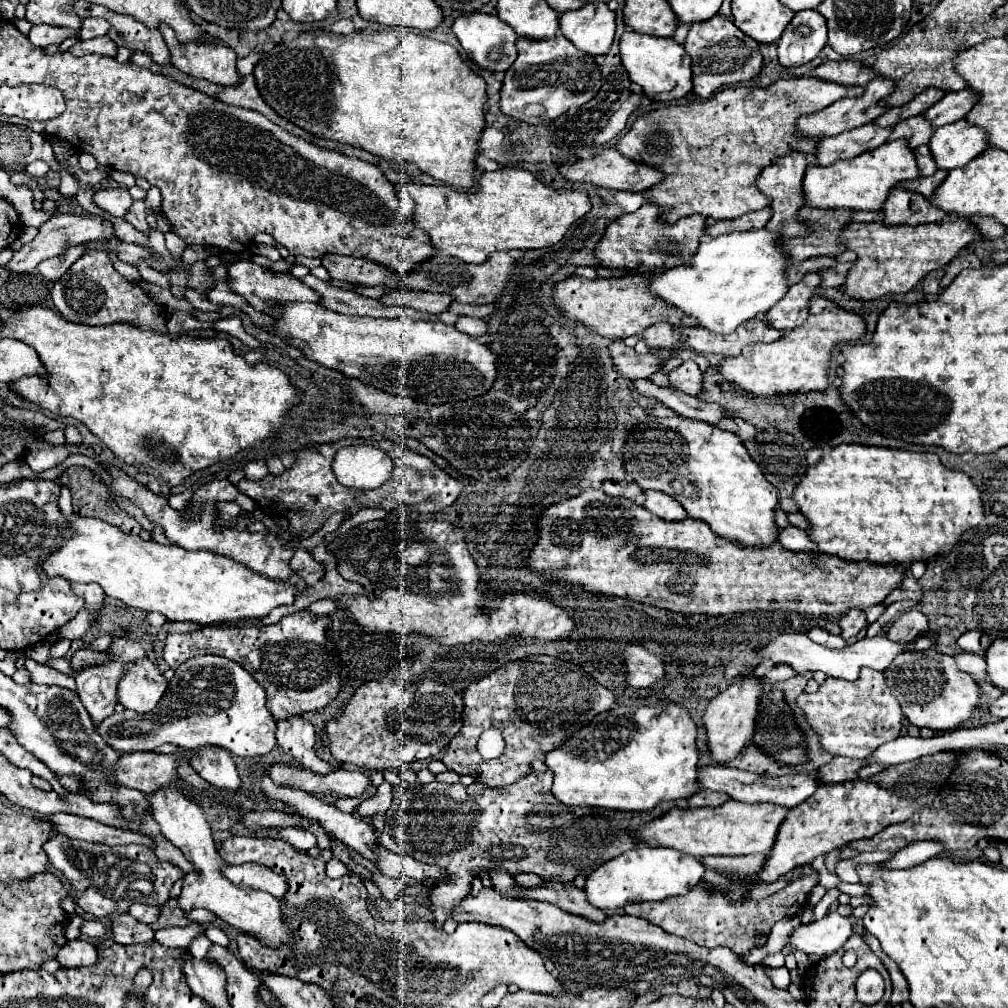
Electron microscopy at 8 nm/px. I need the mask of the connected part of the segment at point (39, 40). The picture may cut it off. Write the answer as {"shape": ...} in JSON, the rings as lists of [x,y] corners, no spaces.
{"shape":[[[39,24],[33,26],[29,32],[29,40],[33,46],[45,48],[49,44],[61,44],[65,38],[69,36],[77,36],[75,30],[67,30],[67,28],[57,28],[57,26],[49,26],[49,24]]]}

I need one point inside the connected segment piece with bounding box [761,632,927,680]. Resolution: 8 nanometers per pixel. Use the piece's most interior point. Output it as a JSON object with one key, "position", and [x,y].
{"position":[797,650]}

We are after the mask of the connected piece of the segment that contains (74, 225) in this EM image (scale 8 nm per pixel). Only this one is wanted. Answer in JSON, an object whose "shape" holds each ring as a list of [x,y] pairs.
{"shape":[[[57,214],[57,216],[49,218],[39,228],[39,234],[35,236],[35,240],[31,244],[27,244],[19,252],[15,252],[15,256],[9,262],[9,272],[11,274],[33,272],[41,260],[47,260],[51,256],[63,254],[63,250],[69,248],[69,246],[73,246],[73,244],[77,246],[77,244],[89,242],[89,240],[95,240],[95,238],[107,240],[109,236],[113,236],[113,226],[107,220],[99,218],[99,216],[91,216],[91,214]]]}

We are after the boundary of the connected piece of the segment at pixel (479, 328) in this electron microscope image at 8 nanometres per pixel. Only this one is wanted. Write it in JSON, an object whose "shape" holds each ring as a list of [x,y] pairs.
{"shape":[[[461,316],[461,318],[455,322],[455,328],[461,330],[461,332],[467,332],[469,336],[481,336],[481,334],[485,334],[485,322],[479,320],[479,318]]]}

